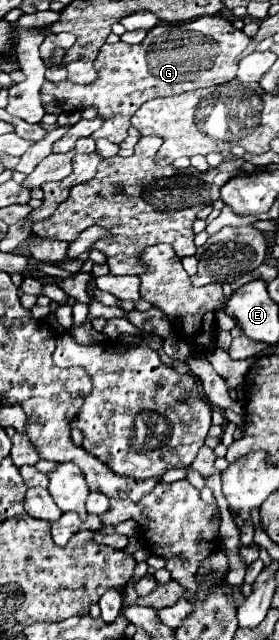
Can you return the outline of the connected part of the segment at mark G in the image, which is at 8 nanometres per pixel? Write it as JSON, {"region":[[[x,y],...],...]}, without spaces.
{"region":[[[201,17],[189,23],[159,23],[147,37],[137,43],[105,43],[95,59],[97,79],[89,85],[79,85],[71,81],[51,83],[45,81],[41,87],[41,95],[51,95],[63,107],[65,113],[83,111],[87,107],[95,107],[99,117],[103,119],[101,129],[97,129],[93,139],[109,139],[115,145],[121,145],[127,137],[127,129],[131,127],[131,117],[135,111],[149,99],[181,95],[187,91],[195,91],[201,87],[213,87],[235,79],[237,61],[235,57],[247,49],[251,39],[235,29],[223,17]]]}

